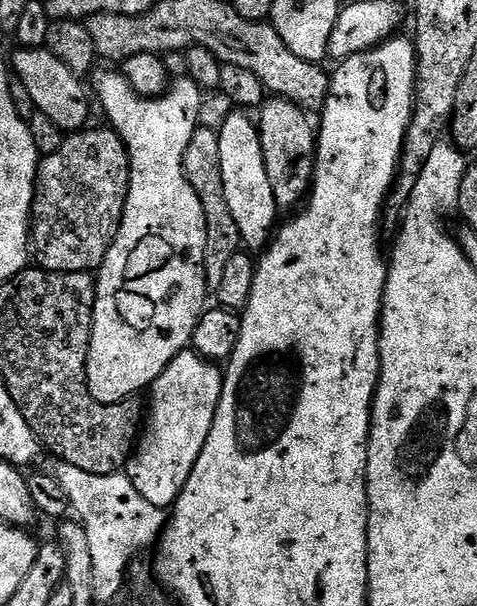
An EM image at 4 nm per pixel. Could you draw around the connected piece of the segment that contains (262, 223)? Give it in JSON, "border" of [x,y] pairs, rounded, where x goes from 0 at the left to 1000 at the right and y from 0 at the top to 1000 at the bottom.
{"border":[[[484,182],[484,190],[455,211],[461,226],[461,279],[465,281],[465,310],[478,345],[495,365],[499,393],[516,401],[526,416],[547,417],[566,404],[585,373],[579,318],[570,299],[562,295],[562,279],[553,269],[553,246],[545,239],[545,219],[539,201],[524,196],[514,182]]]}

